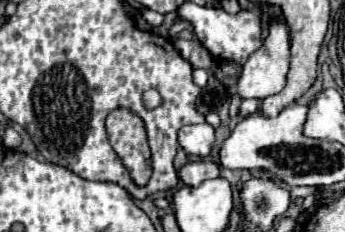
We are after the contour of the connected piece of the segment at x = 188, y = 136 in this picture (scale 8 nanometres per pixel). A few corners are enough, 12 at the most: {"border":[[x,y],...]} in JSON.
{"border":[[186,125],[178,143],[188,155],[206,157],[214,145],[214,127]]}

